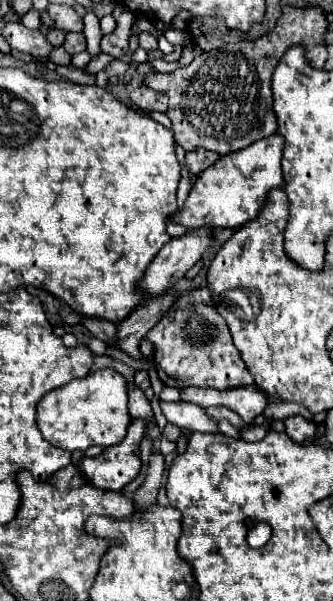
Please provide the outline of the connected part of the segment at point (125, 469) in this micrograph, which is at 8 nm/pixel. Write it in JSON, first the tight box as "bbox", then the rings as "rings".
{"bbox":[79,418,147,490],"rings":[[[141,418],[131,420],[129,432],[121,444],[113,448],[105,448],[103,454],[95,458],[83,458],[79,462],[79,470],[89,482],[97,480],[97,488],[105,490],[121,490],[125,484],[135,480],[141,470],[141,460],[137,454],[137,446],[147,430],[147,422]]]}

